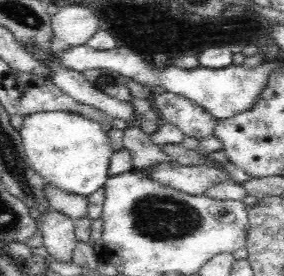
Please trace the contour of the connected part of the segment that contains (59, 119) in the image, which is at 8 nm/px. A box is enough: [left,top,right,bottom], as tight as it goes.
[19,112,113,196]

